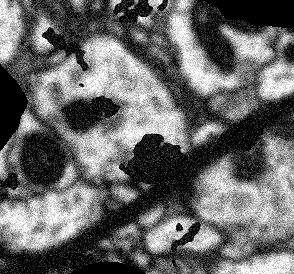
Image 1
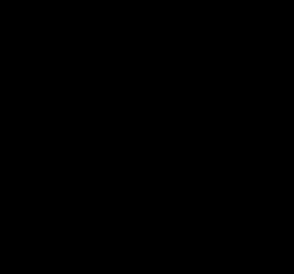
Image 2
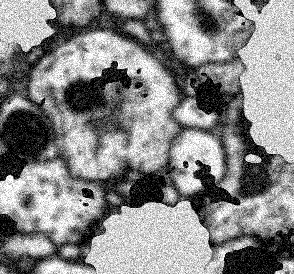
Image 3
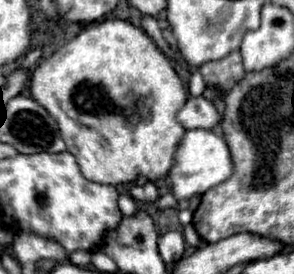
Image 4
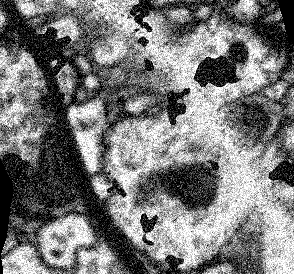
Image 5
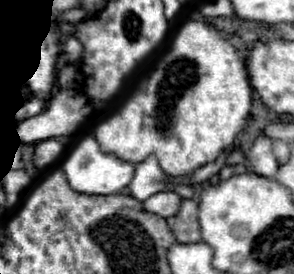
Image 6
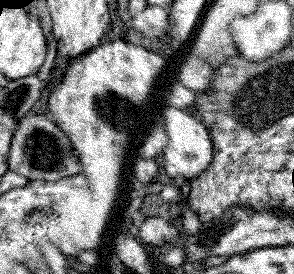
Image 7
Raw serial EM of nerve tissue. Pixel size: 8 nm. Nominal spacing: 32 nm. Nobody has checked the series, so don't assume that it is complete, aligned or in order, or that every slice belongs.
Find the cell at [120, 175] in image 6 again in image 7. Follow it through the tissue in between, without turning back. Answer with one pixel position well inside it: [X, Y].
[191, 148]

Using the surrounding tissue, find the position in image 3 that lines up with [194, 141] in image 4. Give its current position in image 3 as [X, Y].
[192, 142]

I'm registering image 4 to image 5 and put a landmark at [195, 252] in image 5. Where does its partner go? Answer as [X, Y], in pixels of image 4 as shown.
[106, 39]

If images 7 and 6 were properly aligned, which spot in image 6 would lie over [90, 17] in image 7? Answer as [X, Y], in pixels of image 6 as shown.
[279, 86]

